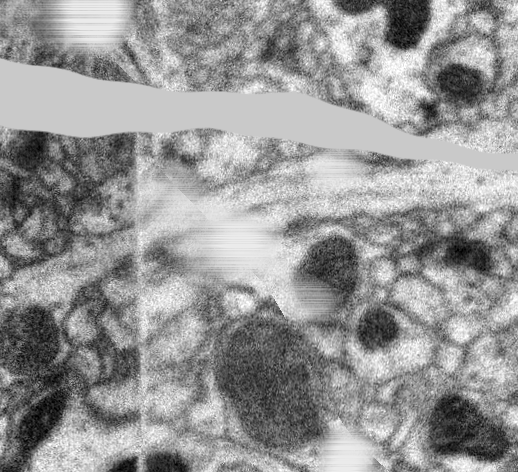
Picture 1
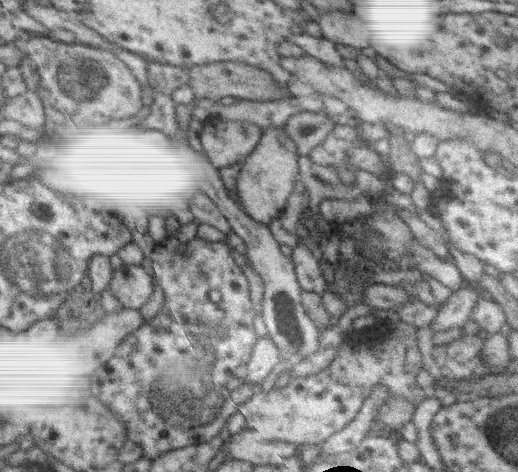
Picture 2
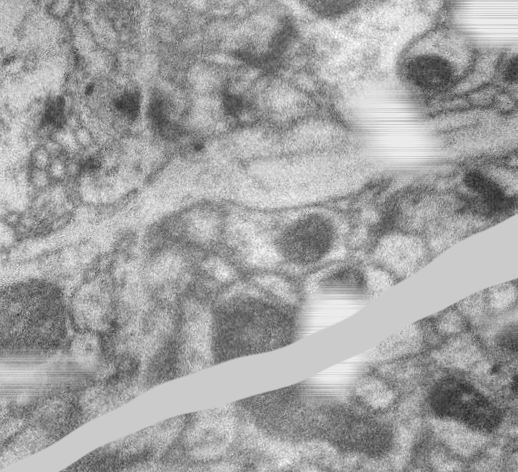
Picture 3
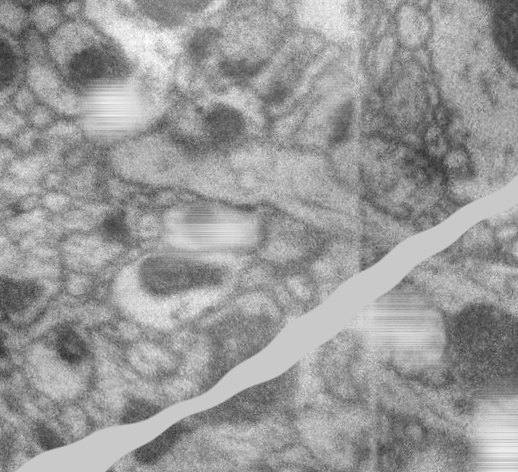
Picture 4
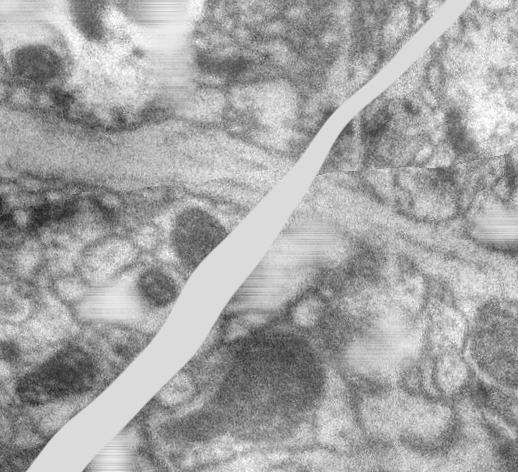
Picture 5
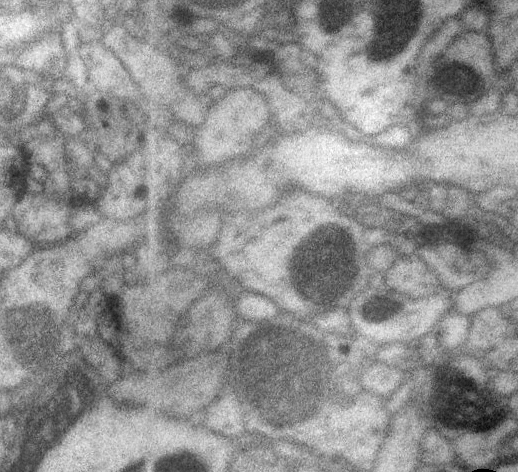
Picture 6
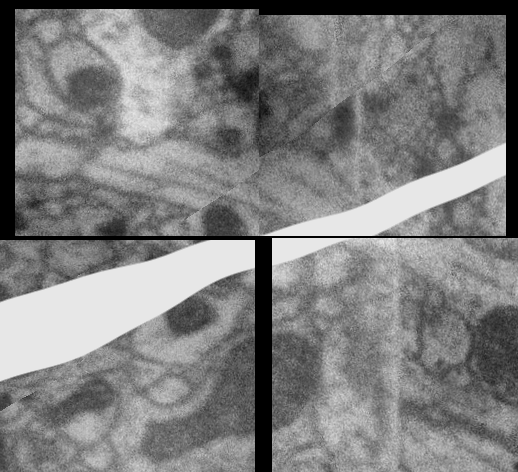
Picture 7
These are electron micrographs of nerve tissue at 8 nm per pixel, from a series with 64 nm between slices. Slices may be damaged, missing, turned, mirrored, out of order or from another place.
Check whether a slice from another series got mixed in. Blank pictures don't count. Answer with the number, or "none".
2

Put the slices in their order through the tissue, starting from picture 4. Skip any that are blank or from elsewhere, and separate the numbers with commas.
4, 7, 3, 5, 1, 6

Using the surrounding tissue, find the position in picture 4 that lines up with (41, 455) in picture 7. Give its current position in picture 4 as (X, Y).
(13, 420)

